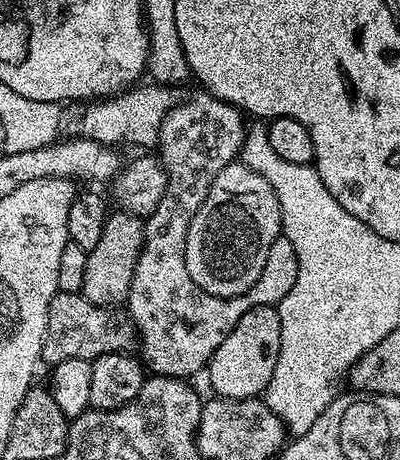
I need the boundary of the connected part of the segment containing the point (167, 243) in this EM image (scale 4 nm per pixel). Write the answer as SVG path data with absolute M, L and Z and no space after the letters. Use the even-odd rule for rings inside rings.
M203 90L197 94L187 103L182 101L172 108L158 130L157 146L162 147L160 158L166 170L166 188L164 197L160 197L160 205L156 205L151 215L145 216L142 252L136 261L132 289L124 304L134 323L140 351L142 347L141 362L155 375L181 380L190 377L186 375L207 370L216 349L224 345L224 337L236 329L236 321L240 321L248 309L273 307L288 297L292 285L296 285L296 273L300 269L292 241L280 237L272 241L272 249L268 249L262 276L243 295L221 299L209 295L192 281L186 264L190 222L196 217L198 204L204 201L216 173L241 156L248 126L239 108Z

